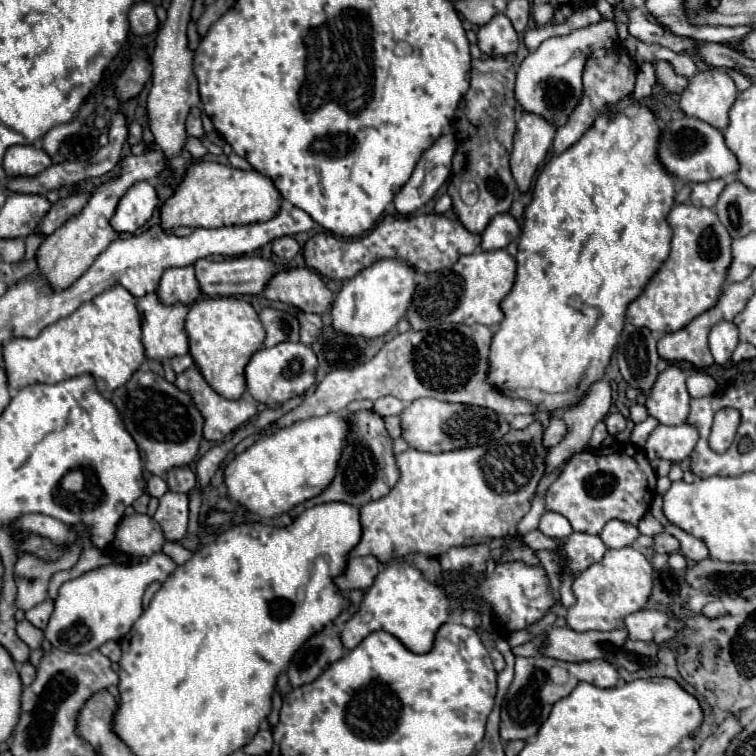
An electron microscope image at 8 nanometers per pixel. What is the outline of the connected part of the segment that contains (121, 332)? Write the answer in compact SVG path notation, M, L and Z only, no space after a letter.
M119 284L81 304L73 314L45 326L37 338L11 338L3 350L9 388L31 384L57 384L81 374L93 374L97 388L107 396L123 386L143 364L145 348L141 342L141 318L135 298Z

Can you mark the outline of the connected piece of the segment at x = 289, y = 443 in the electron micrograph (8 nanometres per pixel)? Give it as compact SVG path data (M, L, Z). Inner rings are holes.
M329 412L321 418L311 416L257 440L243 454L237 454L225 468L229 498L249 512L273 518L289 512L299 502L321 494L337 474L337 462L347 442L351 422L343 414Z

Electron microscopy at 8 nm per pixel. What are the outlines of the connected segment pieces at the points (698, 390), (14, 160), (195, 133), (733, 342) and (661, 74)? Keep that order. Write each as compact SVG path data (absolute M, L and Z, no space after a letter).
M694 370L689 374L686 385L692 398L712 395L717 388L716 381L710 375L699 370Z
M39 144L11 146L5 152L3 168L7 176L33 176L51 166L49 154Z
M193 108L187 116L187 134L193 138L201 138L205 134L203 126L201 126L201 110L199 108Z
M719 322L713 326L709 334L709 348L717 364L727 364L731 360L733 350L737 348L739 338L737 338L737 326L733 322Z
M657 62L657 70L655 70L659 82L665 86L665 90L669 92L683 92L687 88L687 78L679 76L673 72L673 68L667 62Z

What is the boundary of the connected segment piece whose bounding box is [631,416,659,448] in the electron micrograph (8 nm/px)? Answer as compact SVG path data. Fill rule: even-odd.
M649 416L645 422L641 422L641 424L637 424L637 426L635 426L635 430L633 430L633 434L631 434L631 442L643 448L643 446L645 446L645 442L647 442L647 438L649 438L649 434L651 434L657 426L659 426L657 418Z

